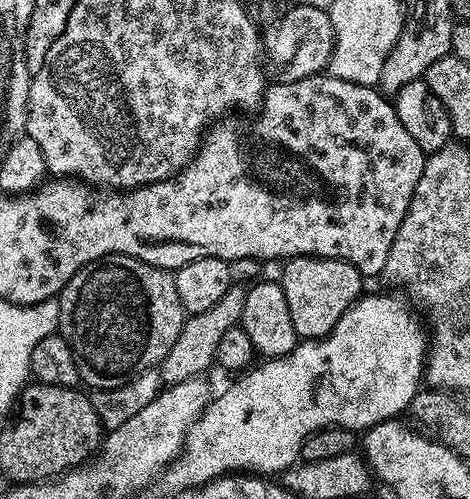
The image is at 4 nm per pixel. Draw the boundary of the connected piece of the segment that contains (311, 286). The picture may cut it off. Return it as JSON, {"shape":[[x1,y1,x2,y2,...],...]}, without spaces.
{"shape":[[293,256,282,268,281,283,285,302,289,302,289,318,293,318,293,330,304,341,329,335,365,292,364,277,348,260,330,260,328,256]]}

